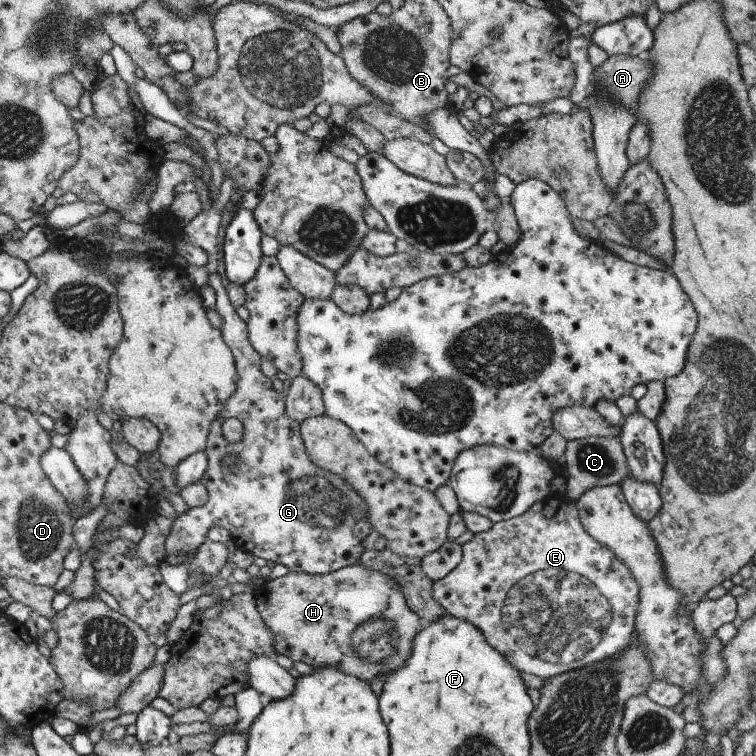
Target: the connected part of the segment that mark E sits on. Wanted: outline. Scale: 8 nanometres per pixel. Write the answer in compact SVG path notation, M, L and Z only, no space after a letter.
M551 494L541 502L533 504L526 512L510 520L493 523L487 532L474 534L461 545L461 560L451 572L432 582L431 596L445 612L457 620L463 620L480 631L485 642L519 673L528 673L541 680L549 679L591 664L605 661L624 652L633 640L633 622L638 604L638 587L627 568L611 553L603 548L581 527L575 503L569 503L565 495Z

